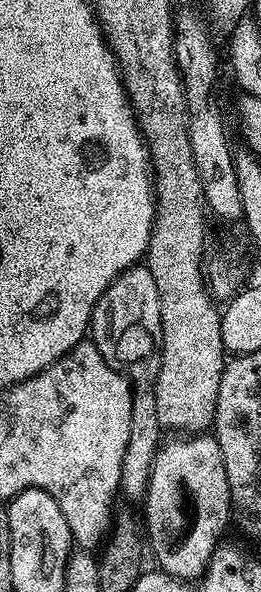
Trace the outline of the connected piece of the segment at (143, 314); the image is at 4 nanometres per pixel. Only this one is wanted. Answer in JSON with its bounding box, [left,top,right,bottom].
[89,265,161,405]

